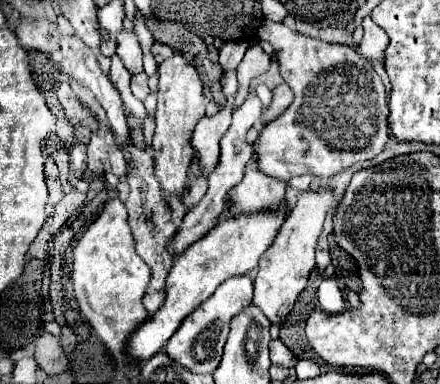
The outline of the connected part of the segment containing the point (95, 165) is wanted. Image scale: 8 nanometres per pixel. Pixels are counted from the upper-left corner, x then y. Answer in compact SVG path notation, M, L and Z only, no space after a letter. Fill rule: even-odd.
M101 128L93 132L89 144L87 144L87 168L93 174L105 174L111 172L123 180L127 172L127 162L123 158L121 148L117 148L115 136L107 130Z

